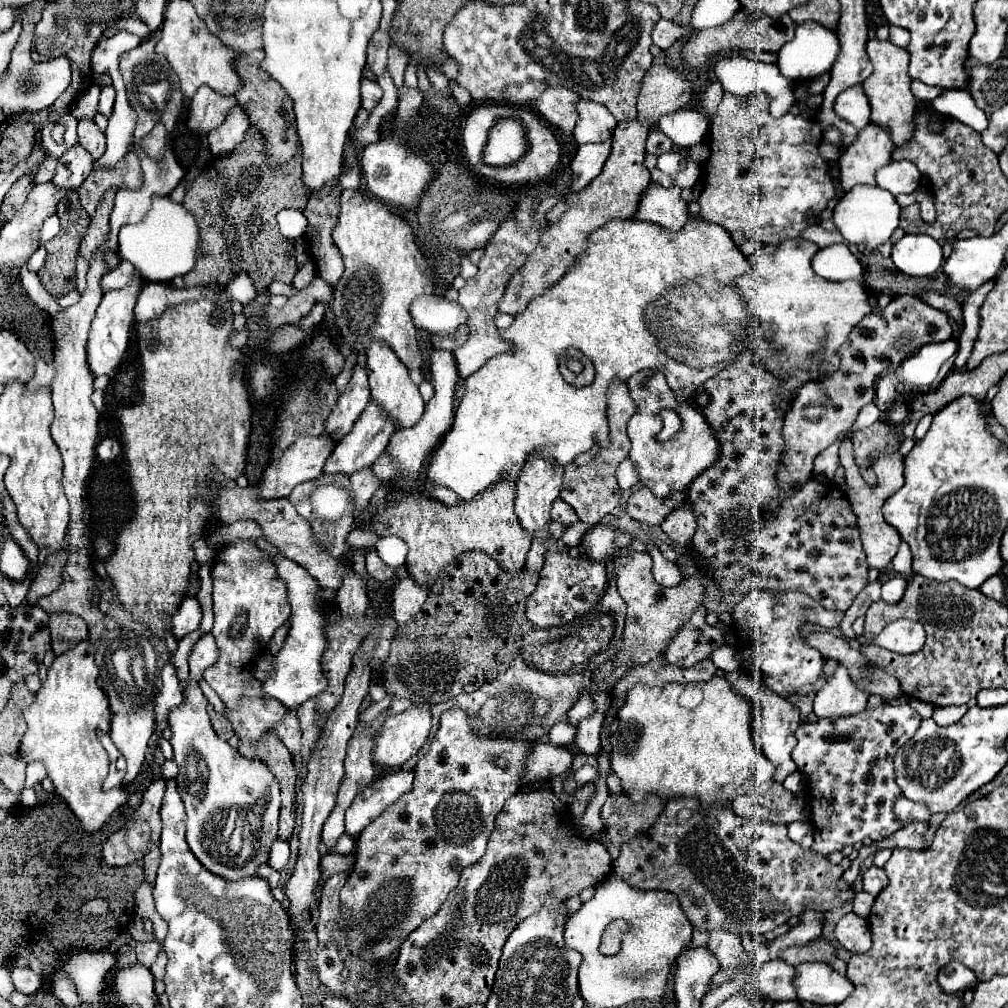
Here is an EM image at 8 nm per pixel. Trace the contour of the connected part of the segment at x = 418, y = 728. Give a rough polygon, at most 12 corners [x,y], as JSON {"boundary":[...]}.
{"boundary":[[430,705],[386,717],[374,765],[398,769],[428,741]]}

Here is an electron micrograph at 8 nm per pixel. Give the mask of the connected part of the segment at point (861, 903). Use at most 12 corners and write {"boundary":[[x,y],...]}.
{"boundary":[[856,893],[852,913],[866,919],[870,915],[874,895]]}

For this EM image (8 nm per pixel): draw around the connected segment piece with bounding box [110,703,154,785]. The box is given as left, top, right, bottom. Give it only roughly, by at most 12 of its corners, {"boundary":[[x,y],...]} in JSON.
{"boundary":[[154,703],[112,717],[110,739],[128,763],[124,785],[140,773],[152,733]]}

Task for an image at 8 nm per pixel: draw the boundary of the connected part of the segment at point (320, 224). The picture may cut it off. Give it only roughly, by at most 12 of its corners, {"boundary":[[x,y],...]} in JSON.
{"boundary":[[340,185],[312,195],[306,239],[318,275],[332,287],[344,271],[332,243]]}

